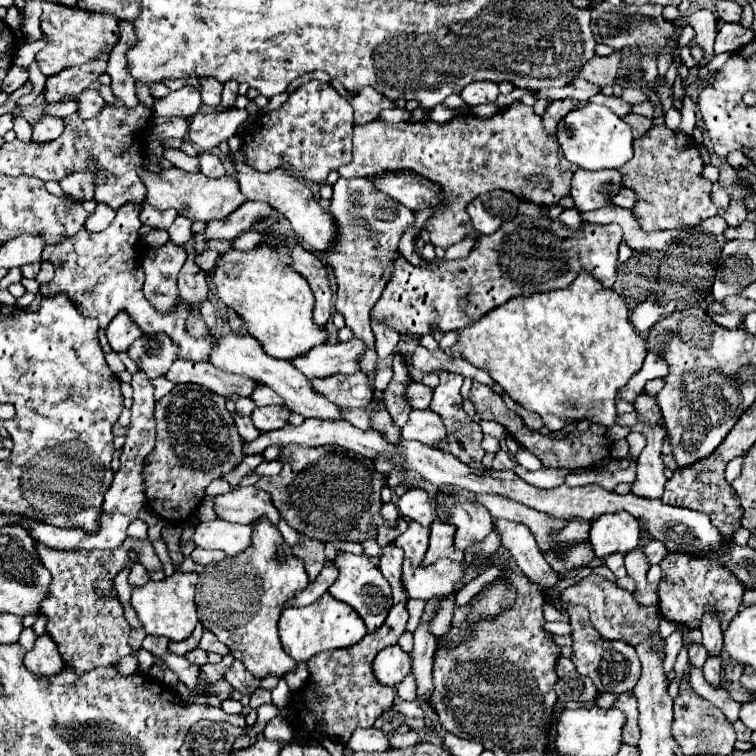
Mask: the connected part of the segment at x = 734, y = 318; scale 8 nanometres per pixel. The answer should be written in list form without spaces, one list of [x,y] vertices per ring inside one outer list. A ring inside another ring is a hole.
[[[710,307],[706,308],[705,311],[714,322],[728,329],[735,329],[745,319],[745,315],[741,313],[731,313],[728,311],[715,313]]]

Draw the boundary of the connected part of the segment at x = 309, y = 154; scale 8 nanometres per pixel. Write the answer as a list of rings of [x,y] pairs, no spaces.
[[[316,79],[300,85],[294,93],[290,93],[288,101],[262,117],[258,117],[242,135],[242,151],[246,163],[258,171],[272,171],[272,169],[286,169],[296,179],[304,179],[310,183],[324,183],[328,173],[352,161],[352,109],[350,103],[328,83],[320,83]]]

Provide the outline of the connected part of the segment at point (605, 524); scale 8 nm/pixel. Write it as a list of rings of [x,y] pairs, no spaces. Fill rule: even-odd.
[[[612,513],[598,517],[590,529],[590,543],[596,557],[608,557],[612,553],[628,553],[636,549],[640,541],[640,523],[630,513]]]

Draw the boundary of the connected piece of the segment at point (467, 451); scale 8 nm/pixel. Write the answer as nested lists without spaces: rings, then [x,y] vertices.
[[[438,373],[440,377],[440,385],[434,389],[434,395],[432,395],[432,403],[430,403],[430,409],[436,411],[440,417],[442,417],[442,423],[448,431],[446,439],[444,439],[444,445],[436,443],[432,447],[444,451],[444,453],[452,453],[454,457],[458,457],[462,463],[466,463],[468,467],[472,469],[484,469],[482,467],[482,457],[484,457],[484,449],[482,449],[482,429],[478,423],[474,423],[464,411],[462,411],[462,395],[460,395],[460,387],[462,387],[462,381],[464,377],[462,375],[456,375],[456,373]]]

